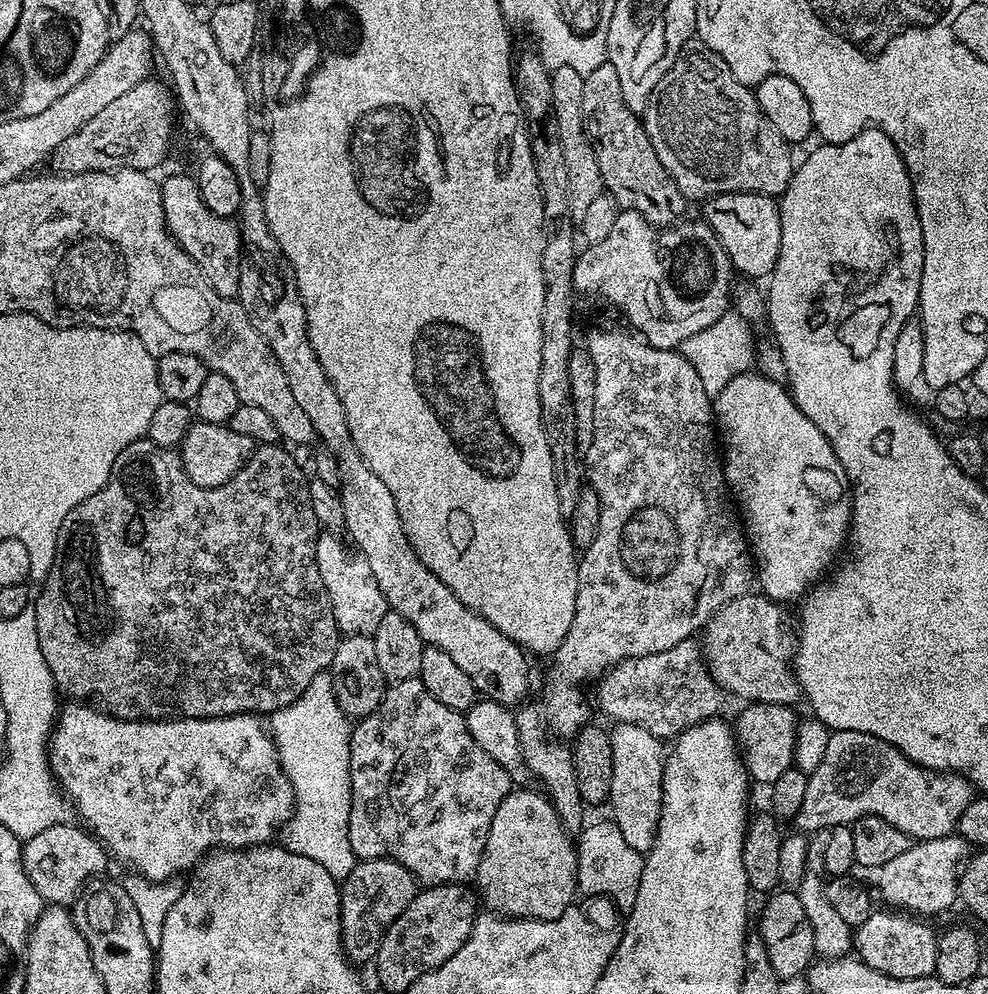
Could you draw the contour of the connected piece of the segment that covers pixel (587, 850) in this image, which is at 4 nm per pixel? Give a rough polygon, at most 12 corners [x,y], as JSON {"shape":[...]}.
{"shape":[[615,820],[588,822],[576,844],[585,897],[631,911],[644,856]]}

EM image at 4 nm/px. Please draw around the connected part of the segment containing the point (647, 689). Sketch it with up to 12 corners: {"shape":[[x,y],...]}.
{"shape":[[692,638],[613,664],[595,688],[612,722],[675,738],[724,695]]}

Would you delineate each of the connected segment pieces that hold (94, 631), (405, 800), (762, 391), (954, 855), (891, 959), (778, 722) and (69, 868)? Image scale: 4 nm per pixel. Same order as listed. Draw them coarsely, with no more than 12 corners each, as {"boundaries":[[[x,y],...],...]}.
{"boundaries":[[[135,440],[34,600],[57,693],[271,714],[342,639],[300,464]],[[419,678],[353,727],[350,846],[471,881],[514,785]],[[791,391],[714,396],[759,591],[796,602],[837,563],[850,485]],[[917,840],[875,869],[885,905],[920,918],[957,903],[970,845]],[[874,910],[854,952],[890,978],[936,971],[937,933],[923,919]],[[744,706],[734,720],[748,775],[770,786],[793,767],[798,716]],[[83,827],[23,841],[24,869],[52,906],[71,905],[109,853]]]}

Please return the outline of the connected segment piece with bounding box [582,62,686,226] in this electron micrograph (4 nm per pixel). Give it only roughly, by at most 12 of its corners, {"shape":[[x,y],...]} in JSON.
{"shape":[[612,64],[586,73],[606,192],[657,226],[685,215]]}

